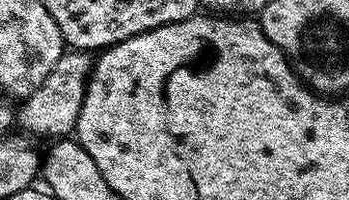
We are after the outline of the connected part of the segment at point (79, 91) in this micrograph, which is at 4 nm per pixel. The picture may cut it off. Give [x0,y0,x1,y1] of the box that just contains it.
[17,49,93,137]

